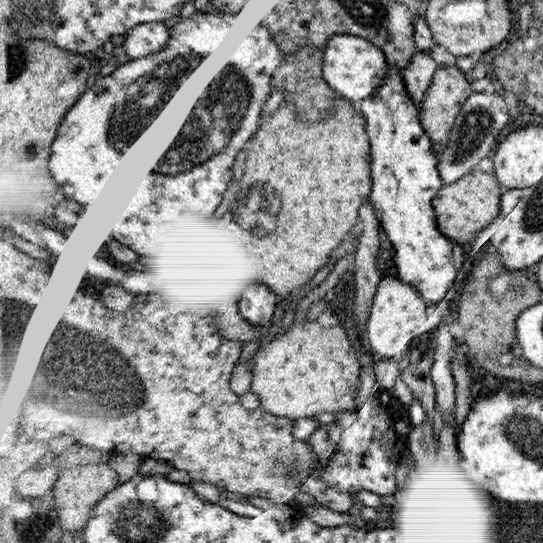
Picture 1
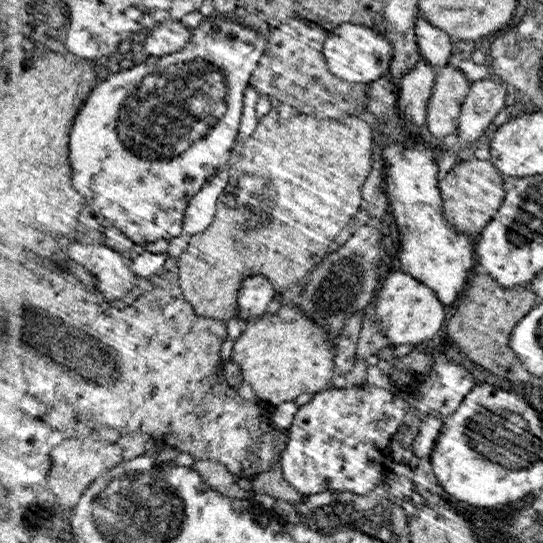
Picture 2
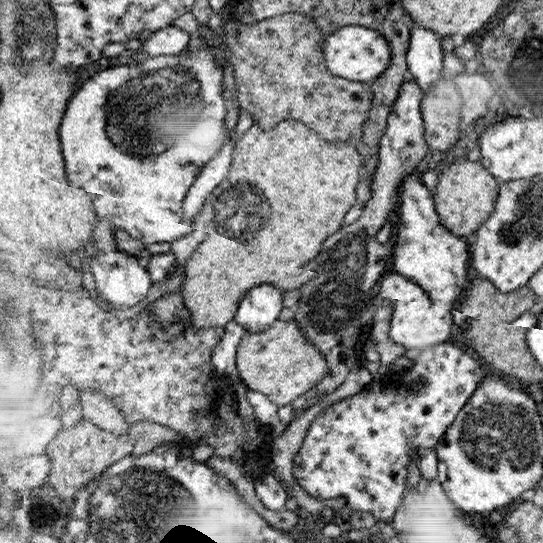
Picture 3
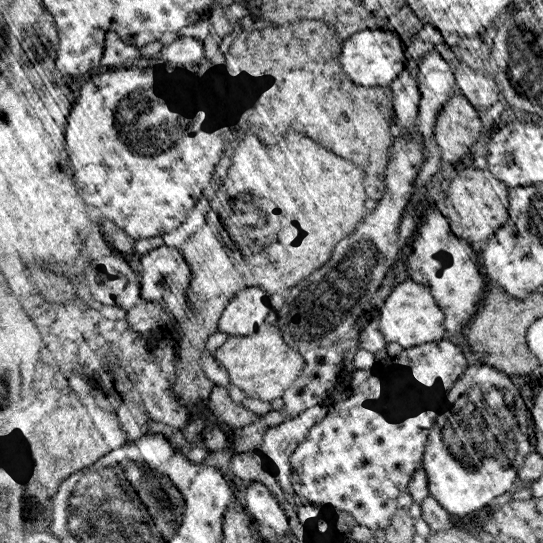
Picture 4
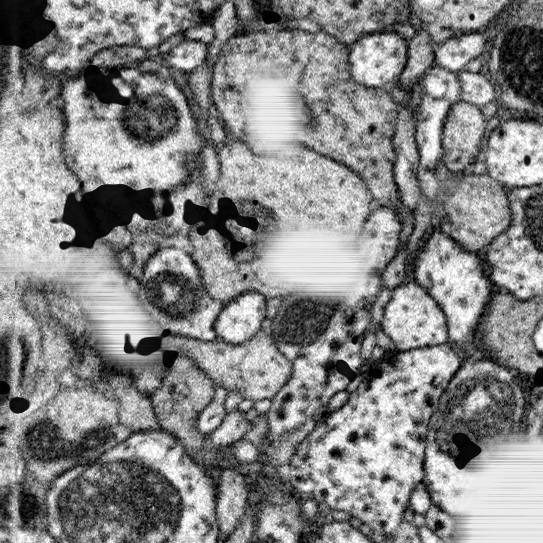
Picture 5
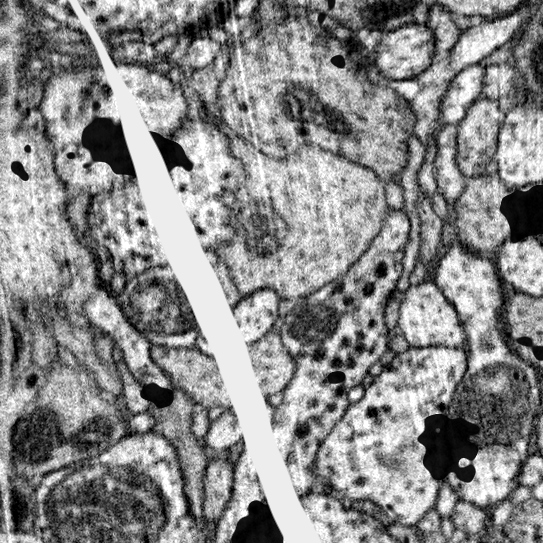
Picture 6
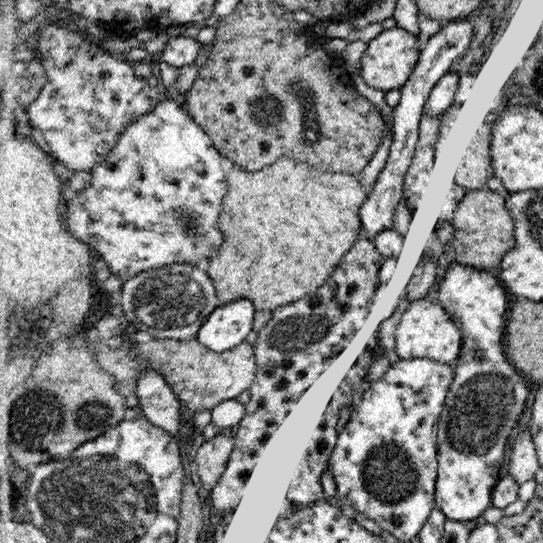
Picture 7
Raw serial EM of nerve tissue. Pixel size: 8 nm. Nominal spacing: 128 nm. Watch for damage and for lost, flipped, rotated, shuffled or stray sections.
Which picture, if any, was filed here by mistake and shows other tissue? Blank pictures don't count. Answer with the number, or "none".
none

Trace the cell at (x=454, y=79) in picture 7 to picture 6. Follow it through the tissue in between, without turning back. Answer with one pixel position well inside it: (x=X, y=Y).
(x=465, y=88)

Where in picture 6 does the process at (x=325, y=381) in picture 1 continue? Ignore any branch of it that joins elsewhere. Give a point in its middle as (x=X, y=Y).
(x=261, y=370)

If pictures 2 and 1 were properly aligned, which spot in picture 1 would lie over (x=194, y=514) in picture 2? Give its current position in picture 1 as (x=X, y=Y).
(x=191, y=527)

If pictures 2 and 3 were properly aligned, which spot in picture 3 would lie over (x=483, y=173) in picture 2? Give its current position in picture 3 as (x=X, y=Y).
(x=474, y=170)

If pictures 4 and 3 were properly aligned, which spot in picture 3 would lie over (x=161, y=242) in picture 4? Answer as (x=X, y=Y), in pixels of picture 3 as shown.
(x=170, y=245)

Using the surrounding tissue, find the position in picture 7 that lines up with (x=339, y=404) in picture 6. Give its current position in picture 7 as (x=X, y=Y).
(x=334, y=417)

